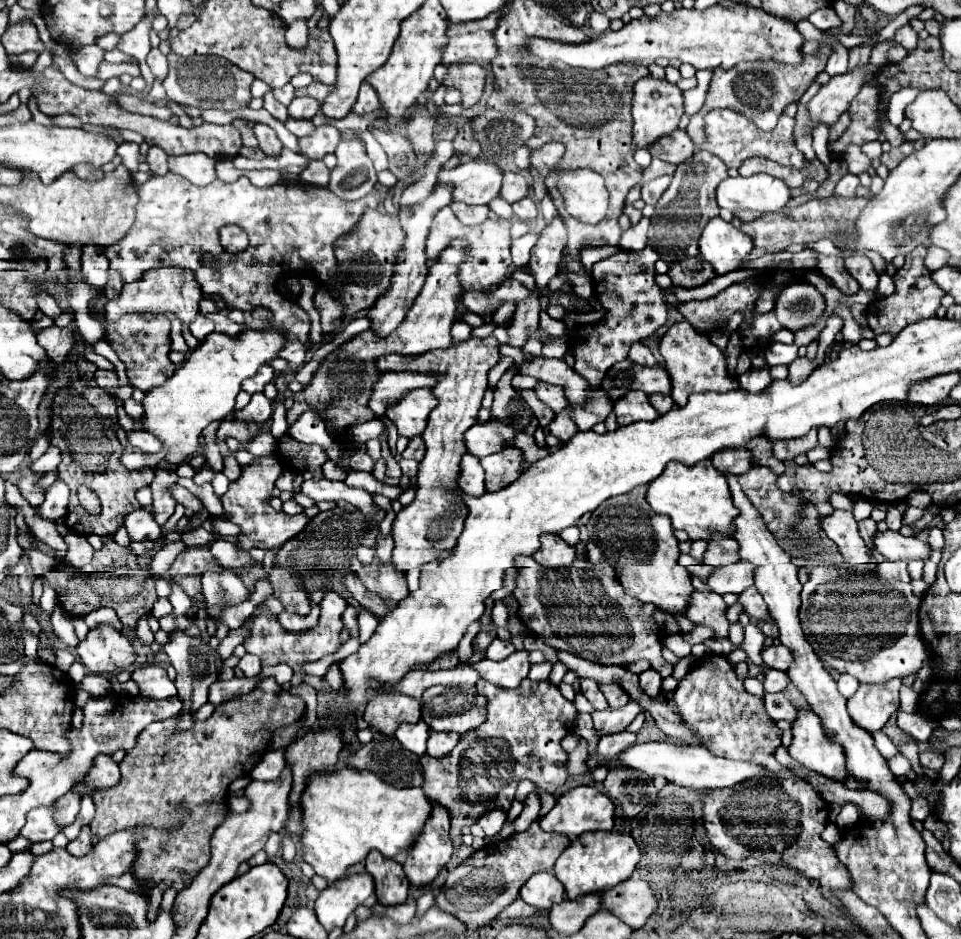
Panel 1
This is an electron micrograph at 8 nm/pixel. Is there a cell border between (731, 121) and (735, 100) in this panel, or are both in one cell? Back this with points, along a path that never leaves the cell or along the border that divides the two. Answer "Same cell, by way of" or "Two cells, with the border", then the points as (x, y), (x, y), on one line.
Two cells, with the border (701, 147), (701, 144), (705, 141), (705, 116), (716, 109), (729, 109), (739, 114), (744, 114), (758, 129), (765, 132), (770, 131)

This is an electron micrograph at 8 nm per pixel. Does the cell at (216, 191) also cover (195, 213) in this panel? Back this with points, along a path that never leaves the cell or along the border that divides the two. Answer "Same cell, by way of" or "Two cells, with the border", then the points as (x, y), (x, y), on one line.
Same cell, by way of (204, 202)

